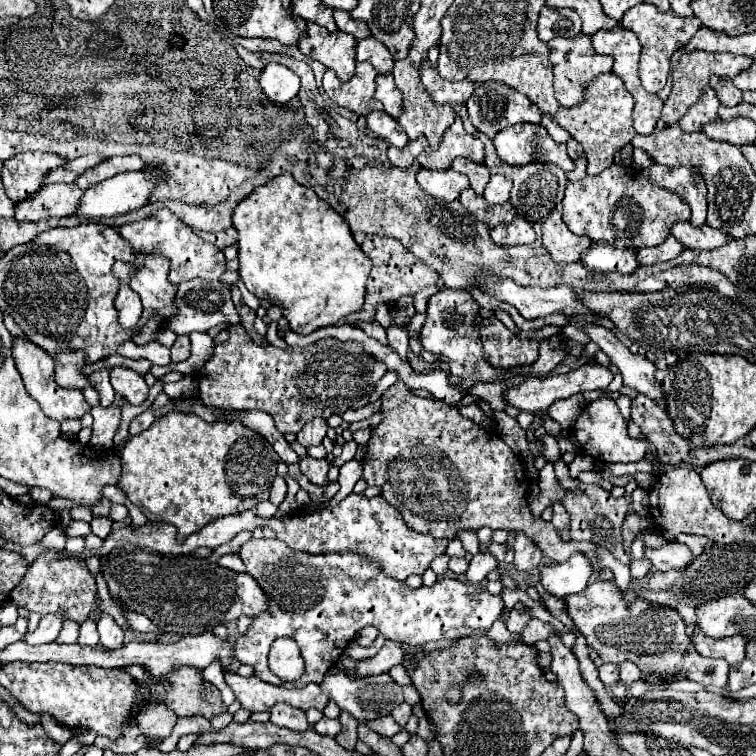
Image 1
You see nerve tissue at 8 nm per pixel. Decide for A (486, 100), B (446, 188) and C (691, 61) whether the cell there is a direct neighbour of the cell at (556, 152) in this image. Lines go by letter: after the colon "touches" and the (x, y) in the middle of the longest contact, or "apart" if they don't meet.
A: touches (513, 125)
B: apart
C: apart

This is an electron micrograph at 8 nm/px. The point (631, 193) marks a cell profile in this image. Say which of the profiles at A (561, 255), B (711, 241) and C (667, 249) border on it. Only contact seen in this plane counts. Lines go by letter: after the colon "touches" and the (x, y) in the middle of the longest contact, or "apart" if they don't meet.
A: touches (572, 231)
B: touches (675, 223)
C: touches (653, 245)

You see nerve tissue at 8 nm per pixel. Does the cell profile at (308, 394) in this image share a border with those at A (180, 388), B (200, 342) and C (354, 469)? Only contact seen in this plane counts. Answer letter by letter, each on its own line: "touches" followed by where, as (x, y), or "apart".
A: touches (197, 385)
B: touches (206, 360)
C: apart

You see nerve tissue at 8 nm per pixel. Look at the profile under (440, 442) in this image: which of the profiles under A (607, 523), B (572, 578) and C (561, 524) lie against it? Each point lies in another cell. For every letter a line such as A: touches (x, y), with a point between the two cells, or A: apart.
A: touches (583, 540)
B: touches (570, 558)
C: touches (558, 532)

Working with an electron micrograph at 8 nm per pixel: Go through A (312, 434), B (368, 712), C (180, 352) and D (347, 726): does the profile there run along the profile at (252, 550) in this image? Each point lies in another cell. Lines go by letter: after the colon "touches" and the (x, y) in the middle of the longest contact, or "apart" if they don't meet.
A: apart
B: touches (324, 677)
C: apart
D: apart

